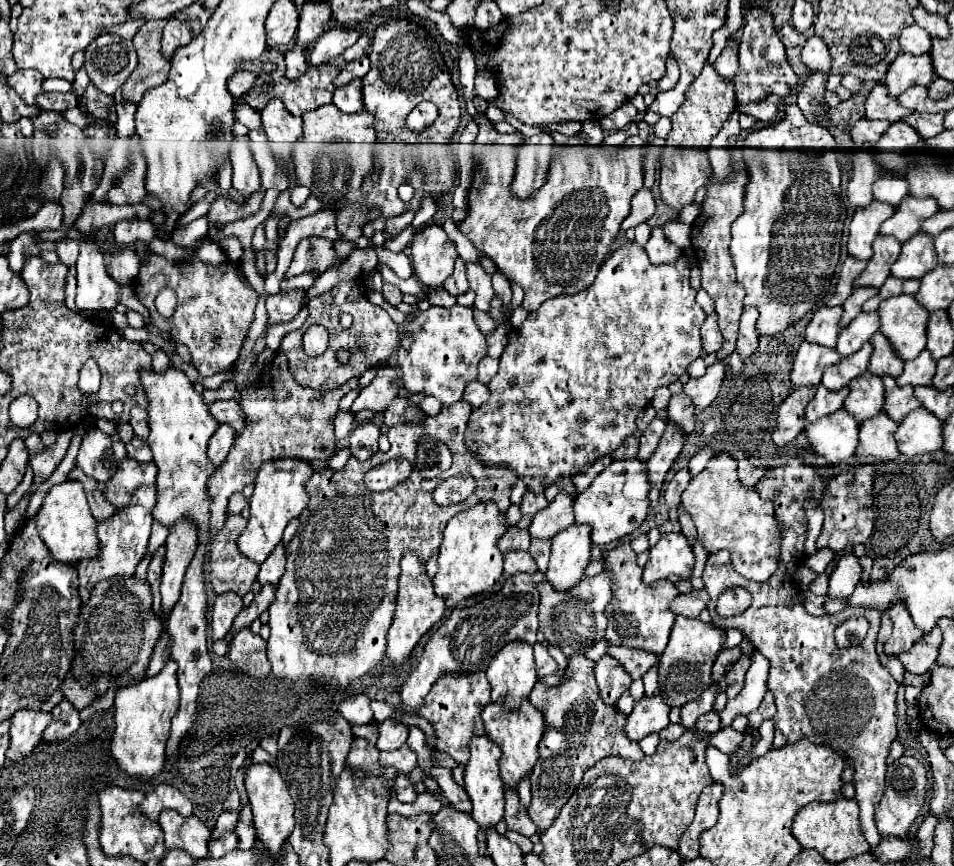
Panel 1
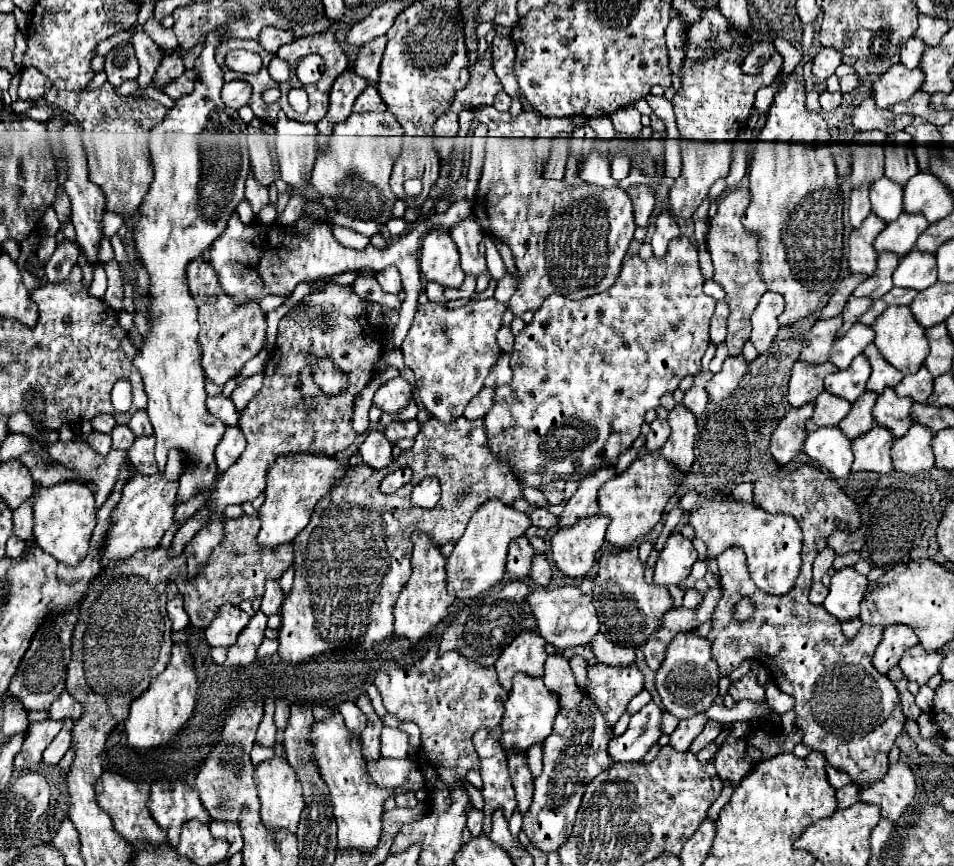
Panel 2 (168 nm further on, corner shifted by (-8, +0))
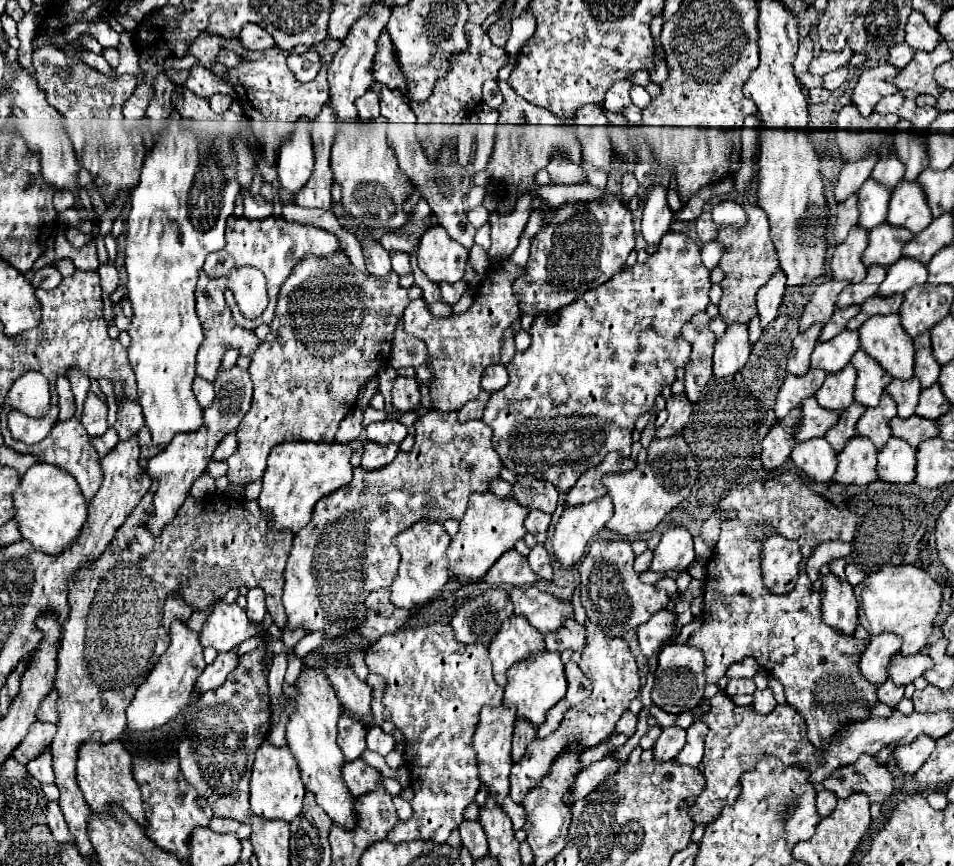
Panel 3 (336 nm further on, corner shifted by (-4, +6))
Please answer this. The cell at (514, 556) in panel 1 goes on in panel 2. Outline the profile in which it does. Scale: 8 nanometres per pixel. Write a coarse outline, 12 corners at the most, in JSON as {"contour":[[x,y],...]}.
{"contour":[[546,556],[532,558],[532,578],[538,586],[548,586],[552,570]]}

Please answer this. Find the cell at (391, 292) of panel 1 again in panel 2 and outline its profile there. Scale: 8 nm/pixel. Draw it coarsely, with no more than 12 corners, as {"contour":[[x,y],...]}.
{"contour":[[394,266],[376,274],[384,292],[402,290],[400,274]]}

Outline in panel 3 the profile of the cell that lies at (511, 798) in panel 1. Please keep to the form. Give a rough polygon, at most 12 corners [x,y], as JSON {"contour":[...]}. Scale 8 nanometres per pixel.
{"contour":[[516,720],[512,738],[512,762],[524,756],[526,746],[536,738],[536,728]]}

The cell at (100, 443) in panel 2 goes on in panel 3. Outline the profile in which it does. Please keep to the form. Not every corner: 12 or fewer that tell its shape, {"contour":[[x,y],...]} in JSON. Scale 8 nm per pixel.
{"contour":[[92,392],[84,402],[82,426],[90,438],[108,430],[106,404]]}

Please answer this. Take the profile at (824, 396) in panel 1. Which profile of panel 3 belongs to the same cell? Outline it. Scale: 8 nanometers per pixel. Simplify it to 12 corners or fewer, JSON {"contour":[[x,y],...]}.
{"contour":[[814,396],[802,402],[796,440],[824,436],[840,412],[822,408]]}

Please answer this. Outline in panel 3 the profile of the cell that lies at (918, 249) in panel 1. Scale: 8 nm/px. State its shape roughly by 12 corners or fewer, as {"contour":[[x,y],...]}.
{"contour":[[902,256],[888,268],[880,296],[904,294],[928,280],[926,264]]}

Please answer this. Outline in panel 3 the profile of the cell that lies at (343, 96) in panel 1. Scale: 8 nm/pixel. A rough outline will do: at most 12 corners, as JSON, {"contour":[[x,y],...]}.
{"contour":[[374,90],[356,100],[364,120],[380,116],[380,100]]}

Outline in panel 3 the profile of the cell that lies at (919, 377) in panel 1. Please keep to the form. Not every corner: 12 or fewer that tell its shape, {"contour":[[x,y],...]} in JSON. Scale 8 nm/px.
{"contour":[[916,376],[892,380],[886,392],[898,404],[898,416],[914,414],[920,390]]}

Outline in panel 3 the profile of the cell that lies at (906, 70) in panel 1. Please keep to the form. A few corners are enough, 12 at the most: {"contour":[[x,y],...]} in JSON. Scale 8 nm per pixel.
{"contour":[[888,62],[862,72],[852,104],[872,114],[898,90],[888,78],[900,74]]}

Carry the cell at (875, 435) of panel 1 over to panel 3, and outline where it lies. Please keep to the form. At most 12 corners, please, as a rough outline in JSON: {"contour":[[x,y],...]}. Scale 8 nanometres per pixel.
{"contour":[[854,436],[838,454],[832,476],[840,484],[878,478],[878,450]]}

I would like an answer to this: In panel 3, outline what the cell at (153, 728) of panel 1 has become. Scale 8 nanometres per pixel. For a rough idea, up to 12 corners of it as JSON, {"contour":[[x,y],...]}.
{"contour":[[170,628],[170,646],[130,702],[128,730],[172,720],[204,672],[198,632]]}

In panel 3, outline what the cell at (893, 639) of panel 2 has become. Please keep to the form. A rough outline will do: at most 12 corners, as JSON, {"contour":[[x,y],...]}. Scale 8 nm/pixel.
{"contour":[[892,632],[874,636],[860,658],[872,684],[888,678],[888,662],[902,646]]}

